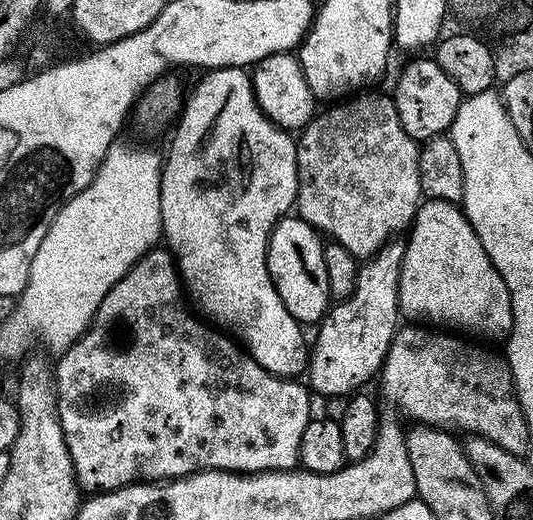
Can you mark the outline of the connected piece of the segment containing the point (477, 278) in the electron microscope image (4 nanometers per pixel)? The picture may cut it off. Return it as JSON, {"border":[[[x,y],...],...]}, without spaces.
{"border":[[[425,199],[417,208],[417,216],[413,219],[404,244],[403,265],[399,273],[399,305],[406,320],[436,325],[441,329],[456,329],[458,332],[478,331],[481,335],[508,336],[513,329],[513,310],[507,285],[503,285],[499,269],[495,269],[491,257],[487,257],[487,249],[483,249],[475,229],[458,204]]]}

